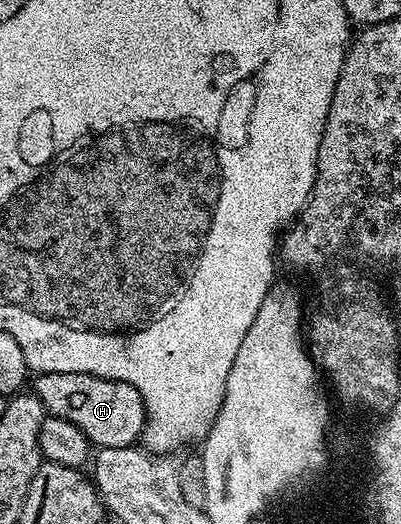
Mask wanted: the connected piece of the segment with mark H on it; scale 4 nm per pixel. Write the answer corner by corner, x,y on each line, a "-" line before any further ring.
43,373
35,380
37,381
34,382
33,388
31,384
31,392
41,399
46,413
63,418
67,422
75,422
75,426
85,432
90,445
97,448
128,448
142,439
145,430
145,403
135,386
85,373

